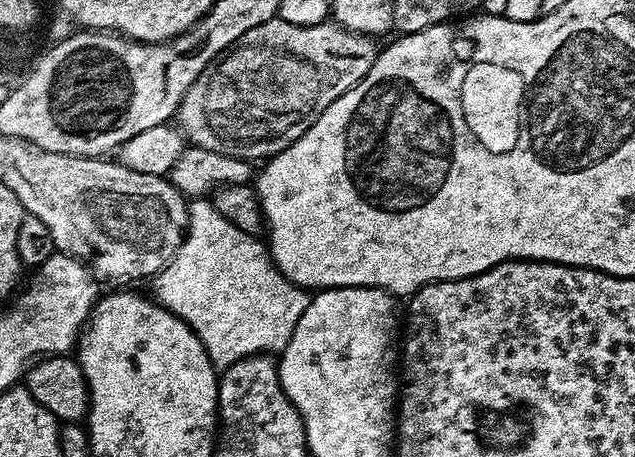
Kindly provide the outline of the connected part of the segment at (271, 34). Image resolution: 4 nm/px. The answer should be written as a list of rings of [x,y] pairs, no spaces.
[[[269,20],[241,36],[231,48],[220,53],[188,86],[176,113],[176,124],[193,147],[216,150],[251,162],[265,162],[280,154],[296,138],[300,138],[352,86],[356,86],[372,70],[380,51],[375,37],[349,32],[333,22],[316,26],[292,26],[292,22]]]

